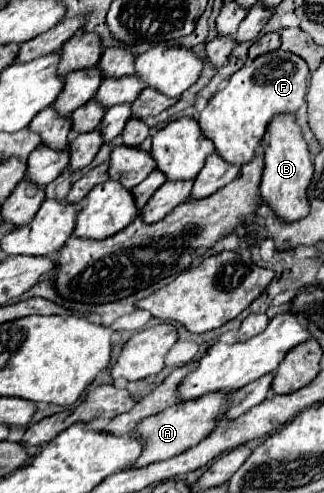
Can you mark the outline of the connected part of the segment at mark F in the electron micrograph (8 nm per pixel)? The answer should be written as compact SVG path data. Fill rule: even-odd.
M276 51L270 55L262 55L254 59L250 65L236 71L228 85L220 89L208 103L208 107L200 113L198 125L214 143L214 151L228 163L250 163L256 155L256 147L260 145L266 125L270 117L278 113L296 113L304 103L304 85L308 77L308 65L300 57L284 51Z

